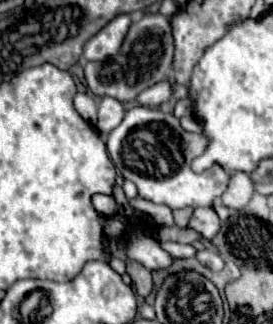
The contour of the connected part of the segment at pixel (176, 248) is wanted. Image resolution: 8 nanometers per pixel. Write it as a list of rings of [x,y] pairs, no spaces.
[[[161,242],[160,246],[165,249],[167,253],[171,253],[173,257],[193,257],[193,255],[195,255],[195,249],[193,249],[190,244]]]

